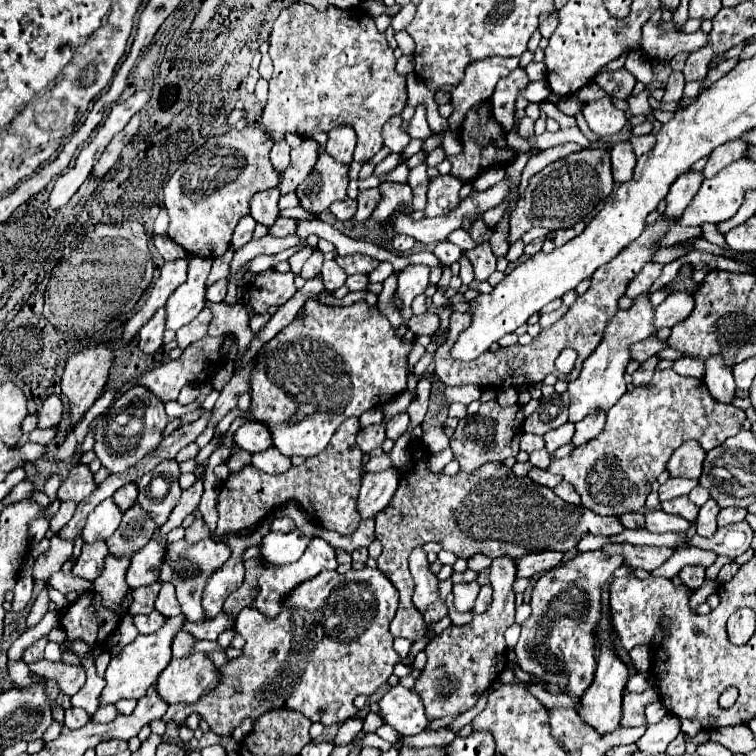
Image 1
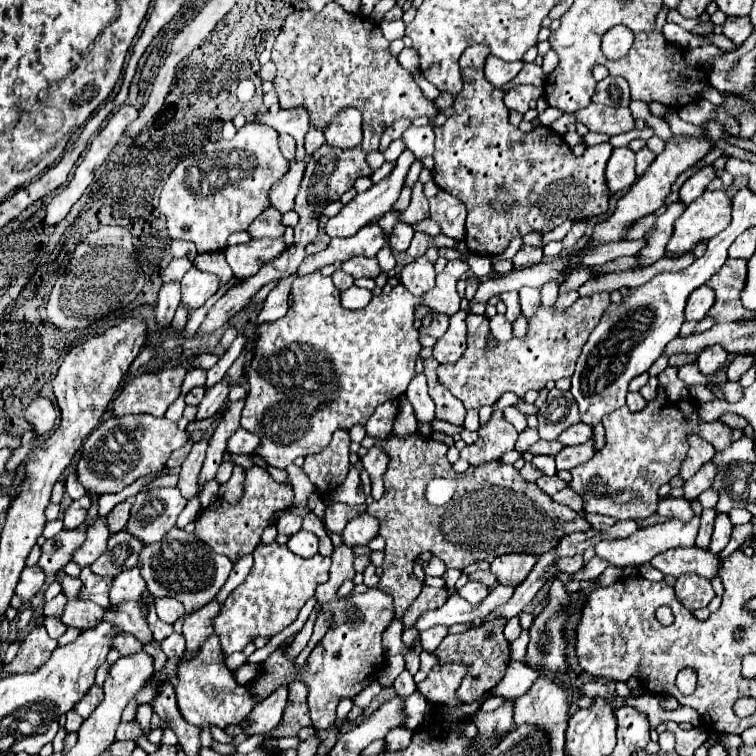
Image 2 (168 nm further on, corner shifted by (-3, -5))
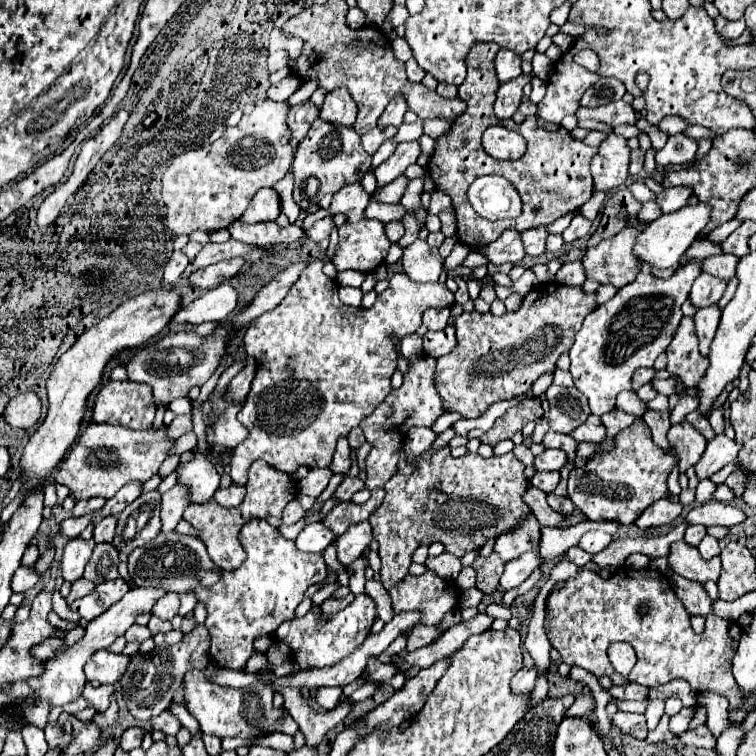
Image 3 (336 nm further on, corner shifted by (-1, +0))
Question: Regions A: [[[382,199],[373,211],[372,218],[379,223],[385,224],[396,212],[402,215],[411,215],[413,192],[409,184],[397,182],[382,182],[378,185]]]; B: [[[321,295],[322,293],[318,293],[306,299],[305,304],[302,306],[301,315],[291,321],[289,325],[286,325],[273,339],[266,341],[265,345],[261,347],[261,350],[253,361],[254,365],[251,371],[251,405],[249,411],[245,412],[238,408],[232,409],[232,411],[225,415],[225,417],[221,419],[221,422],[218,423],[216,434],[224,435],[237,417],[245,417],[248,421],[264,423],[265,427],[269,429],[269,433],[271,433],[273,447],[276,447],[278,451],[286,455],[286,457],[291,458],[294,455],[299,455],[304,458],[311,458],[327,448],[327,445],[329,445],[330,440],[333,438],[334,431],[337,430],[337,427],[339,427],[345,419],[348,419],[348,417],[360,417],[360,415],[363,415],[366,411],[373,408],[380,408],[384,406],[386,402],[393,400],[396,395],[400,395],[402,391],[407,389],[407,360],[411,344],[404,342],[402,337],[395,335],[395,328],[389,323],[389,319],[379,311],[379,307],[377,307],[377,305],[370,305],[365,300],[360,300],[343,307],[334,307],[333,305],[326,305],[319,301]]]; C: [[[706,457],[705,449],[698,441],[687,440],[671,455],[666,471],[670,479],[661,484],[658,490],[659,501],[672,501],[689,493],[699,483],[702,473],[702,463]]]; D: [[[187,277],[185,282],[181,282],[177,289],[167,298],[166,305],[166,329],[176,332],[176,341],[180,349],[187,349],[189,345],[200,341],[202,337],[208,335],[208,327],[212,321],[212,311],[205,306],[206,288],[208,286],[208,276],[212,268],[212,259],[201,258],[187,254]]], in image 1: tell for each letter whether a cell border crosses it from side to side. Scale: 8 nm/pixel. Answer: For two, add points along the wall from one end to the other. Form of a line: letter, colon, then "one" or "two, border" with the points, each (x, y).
A: one
B: one
C: two, border (670, 477), (687, 476), (697, 480)
D: two, border (205, 307), (189, 322), (183, 324), (175, 331)

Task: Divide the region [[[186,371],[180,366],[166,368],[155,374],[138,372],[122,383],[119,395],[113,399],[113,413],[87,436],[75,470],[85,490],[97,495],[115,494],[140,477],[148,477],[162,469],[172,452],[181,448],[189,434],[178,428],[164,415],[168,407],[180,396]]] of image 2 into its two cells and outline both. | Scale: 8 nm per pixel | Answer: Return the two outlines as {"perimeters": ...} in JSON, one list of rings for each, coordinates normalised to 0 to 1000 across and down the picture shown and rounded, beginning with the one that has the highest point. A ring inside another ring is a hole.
{"perimeters":[[[[238,484],[205,495],[183,492],[171,497],[146,536],[149,550],[190,546],[217,550],[222,538],[238,524],[245,497],[246,491]]],[[[165,548],[164,550],[146,550],[130,562],[124,570],[115,577],[108,601],[103,608],[99,622],[103,634],[110,640],[112,648],[126,651],[128,655],[152,653],[167,643],[175,640],[185,631],[196,631],[214,620],[220,622],[220,610],[228,598],[239,593],[250,581],[250,574],[235,566],[234,558],[228,558],[218,550],[206,552],[201,548]]]]}

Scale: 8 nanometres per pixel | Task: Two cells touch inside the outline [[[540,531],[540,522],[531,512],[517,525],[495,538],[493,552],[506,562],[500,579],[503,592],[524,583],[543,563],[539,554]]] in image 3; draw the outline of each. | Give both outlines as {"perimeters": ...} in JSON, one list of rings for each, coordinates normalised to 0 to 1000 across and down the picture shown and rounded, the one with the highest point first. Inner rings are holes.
{"perimeters":[[[[702,677],[684,694],[655,712],[652,730],[659,731],[667,743],[672,743],[697,729],[713,728],[714,702],[714,690]]],[[[702,728],[690,731],[684,739],[669,743],[661,766],[661,778],[672,783],[693,771],[701,759],[717,746],[713,728]]]]}

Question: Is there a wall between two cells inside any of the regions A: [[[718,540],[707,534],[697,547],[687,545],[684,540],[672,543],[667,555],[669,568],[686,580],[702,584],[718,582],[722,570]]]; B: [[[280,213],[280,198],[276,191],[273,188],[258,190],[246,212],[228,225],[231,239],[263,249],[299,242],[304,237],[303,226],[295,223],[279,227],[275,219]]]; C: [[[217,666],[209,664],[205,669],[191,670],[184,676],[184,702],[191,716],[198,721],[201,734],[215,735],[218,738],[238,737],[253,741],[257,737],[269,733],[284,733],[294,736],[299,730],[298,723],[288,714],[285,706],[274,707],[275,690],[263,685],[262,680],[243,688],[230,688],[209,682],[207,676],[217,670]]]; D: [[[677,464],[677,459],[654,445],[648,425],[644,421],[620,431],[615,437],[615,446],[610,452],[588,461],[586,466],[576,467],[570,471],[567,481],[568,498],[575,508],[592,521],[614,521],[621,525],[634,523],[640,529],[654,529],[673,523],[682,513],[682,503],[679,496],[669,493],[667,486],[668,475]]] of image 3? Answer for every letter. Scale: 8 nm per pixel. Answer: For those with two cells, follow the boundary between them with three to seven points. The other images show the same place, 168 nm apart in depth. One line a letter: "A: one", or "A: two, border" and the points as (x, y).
A: two, border (697, 547), (698, 554), (703, 559), (719, 556)
B: two, border (236, 220), (247, 224), (260, 221), (274, 221)
C: one
D: two, border (678, 502), (667, 498), (658, 499), (650, 504), (634, 522)

